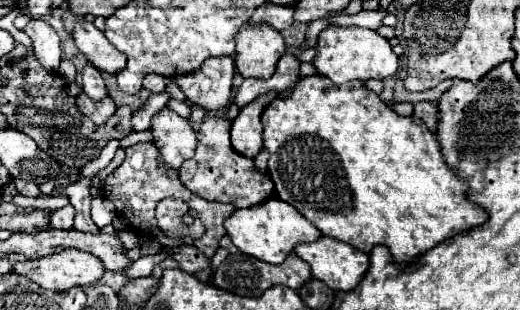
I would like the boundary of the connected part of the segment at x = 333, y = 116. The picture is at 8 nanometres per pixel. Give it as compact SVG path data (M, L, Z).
M322 75L304 77L296 83L290 97L278 97L264 109L262 125L264 147L270 151L268 171L276 185L276 195L296 207L322 235L344 241L354 249L370 253L372 247L386 245L394 261L406 265L438 243L480 227L488 219L480 205L468 201L468 185L446 167L440 143L426 125L414 115L396 115L360 81L336 87Z

